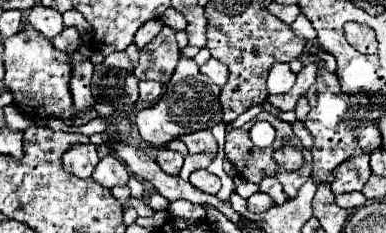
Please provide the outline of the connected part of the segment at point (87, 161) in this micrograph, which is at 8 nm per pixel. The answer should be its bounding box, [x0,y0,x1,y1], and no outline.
[63,145,97,177]

